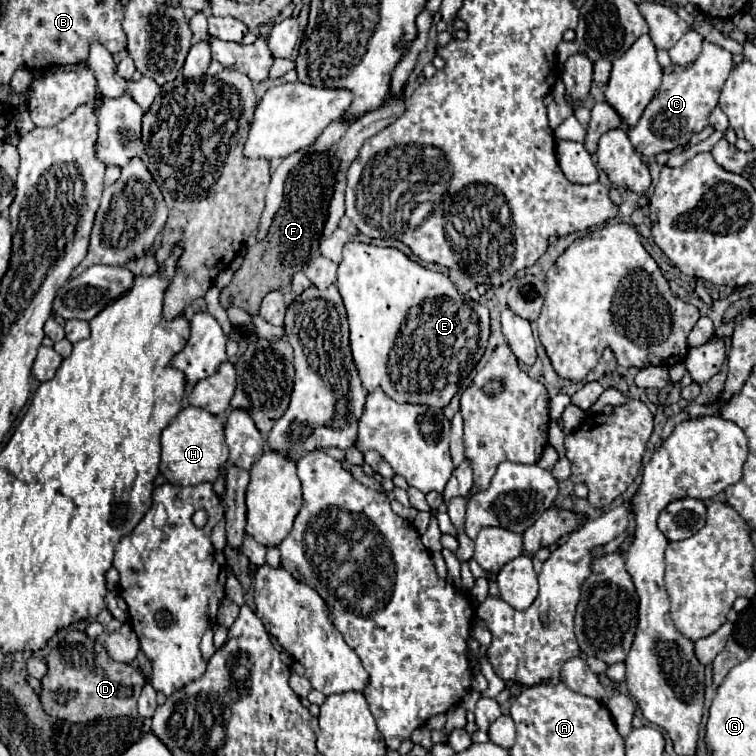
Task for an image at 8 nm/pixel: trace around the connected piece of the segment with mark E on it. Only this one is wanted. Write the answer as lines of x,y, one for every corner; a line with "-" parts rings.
345,244
337,288
349,318
353,362
367,392
381,388
397,402
445,408
487,348
489,310
465,300
445,274
419,266
397,248

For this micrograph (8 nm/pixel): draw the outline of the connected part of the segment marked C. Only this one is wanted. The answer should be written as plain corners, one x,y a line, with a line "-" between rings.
703,40
703,52
697,62
693,62
693,66
679,72
663,74
663,84
659,92
647,104
637,126
629,130
629,140
637,154
651,158
661,152
671,152
679,146
685,146
693,134
699,134
707,126
707,118
717,106
721,88
733,68
731,56
733,54
719,44

